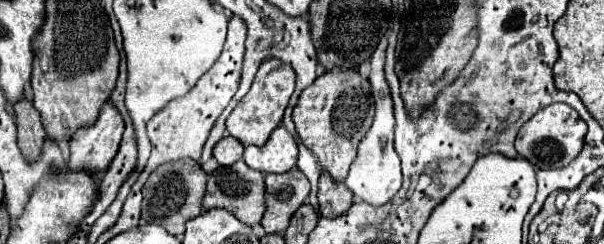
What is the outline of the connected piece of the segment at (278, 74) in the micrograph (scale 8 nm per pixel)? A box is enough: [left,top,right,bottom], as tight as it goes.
[227,59,295,147]

